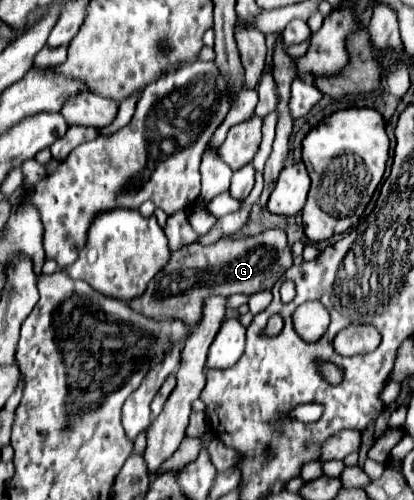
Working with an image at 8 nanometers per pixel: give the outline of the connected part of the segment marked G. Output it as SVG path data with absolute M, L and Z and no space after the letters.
M264 230L256 236L238 240L218 240L210 246L194 244L194 248L174 252L166 268L162 268L164 272L158 272L158 276L150 282L150 288L146 288L146 294L132 300L130 306L138 308L138 312L146 312L146 316L178 316L194 328L202 320L206 298L228 298L232 294L254 294L268 290L290 266L292 250L282 230Z

